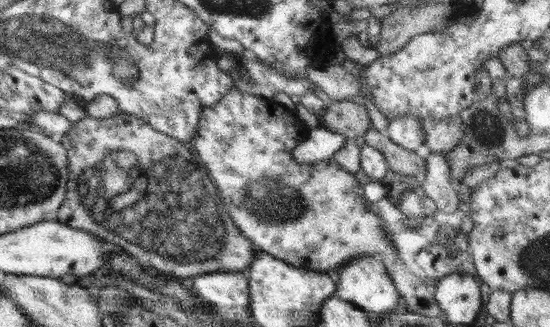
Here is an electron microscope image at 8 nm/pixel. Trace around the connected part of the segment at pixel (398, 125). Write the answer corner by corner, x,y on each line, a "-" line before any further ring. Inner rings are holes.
412,116
390,119
386,136
403,149
415,152
426,140
420,121

